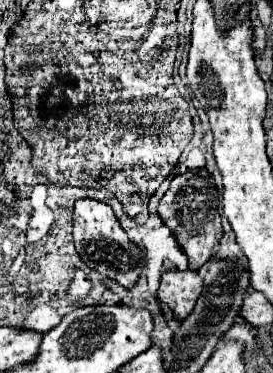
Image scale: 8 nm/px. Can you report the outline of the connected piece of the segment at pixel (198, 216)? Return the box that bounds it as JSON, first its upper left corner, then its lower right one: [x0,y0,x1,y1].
[159,168,223,270]

